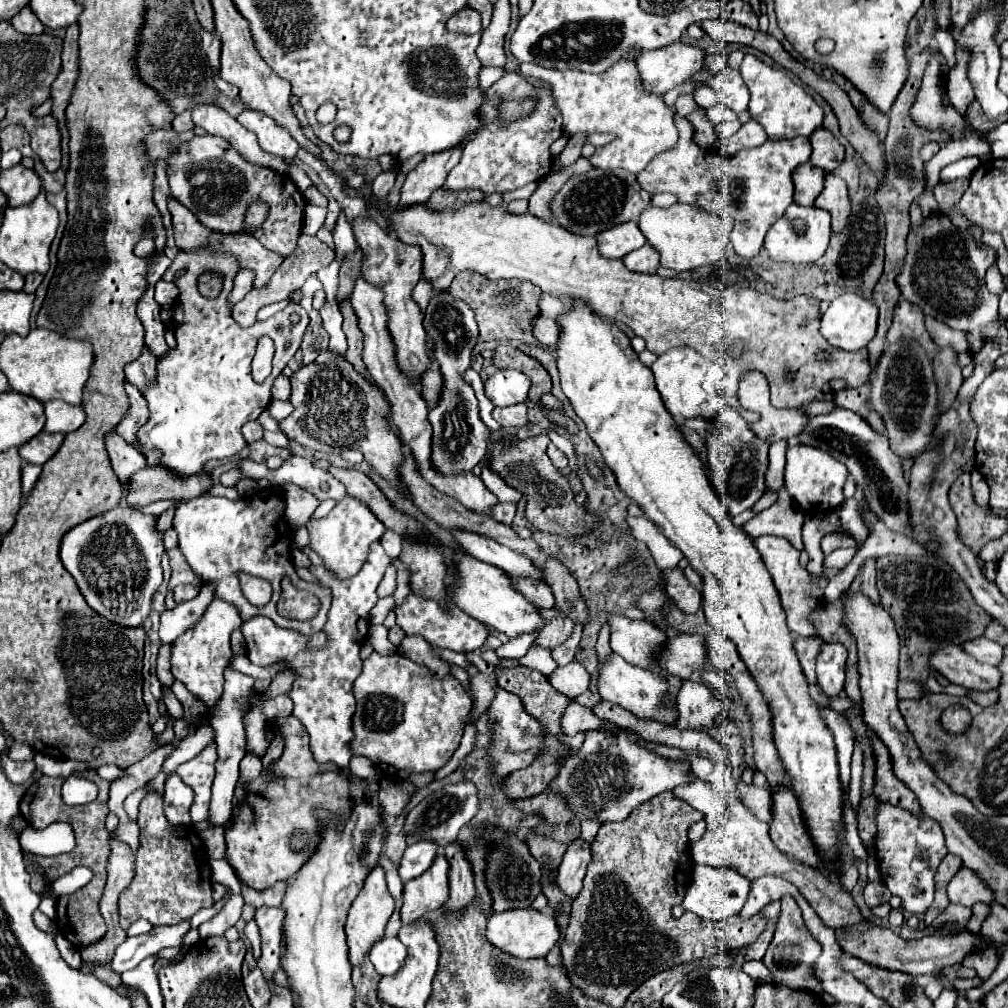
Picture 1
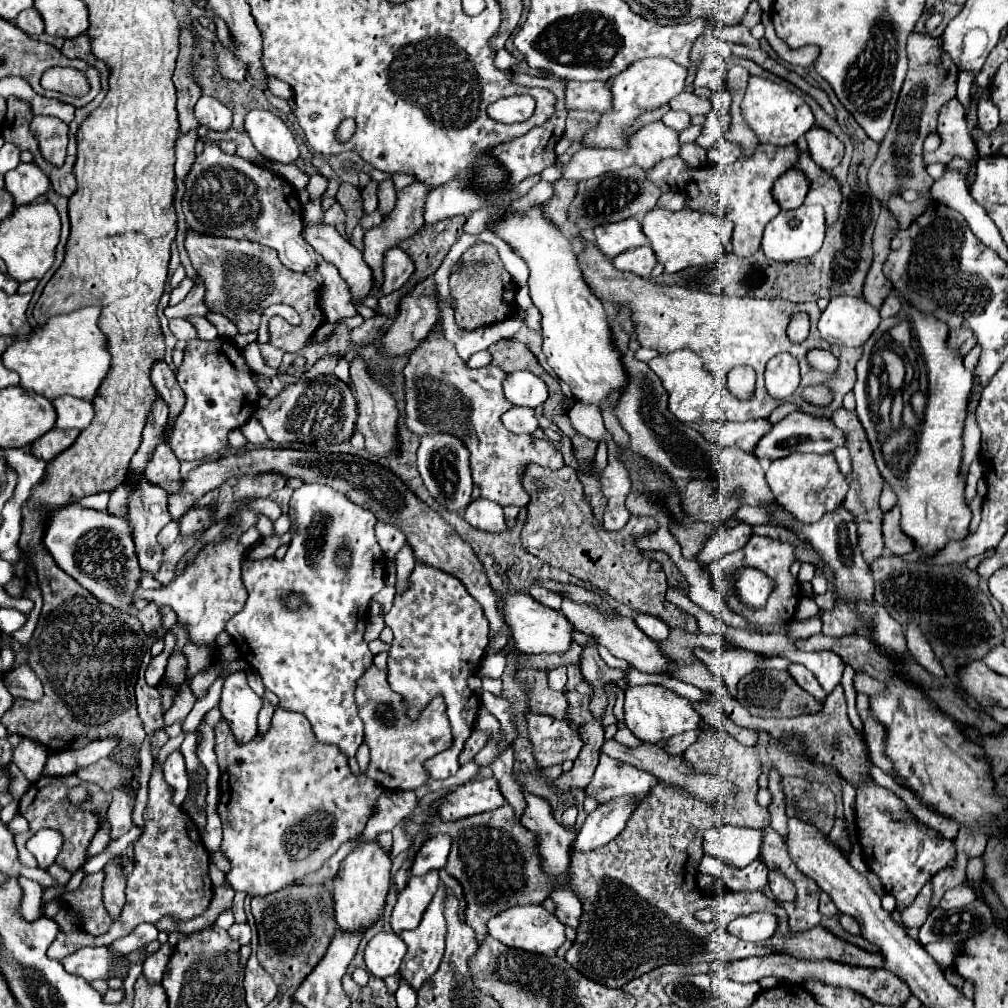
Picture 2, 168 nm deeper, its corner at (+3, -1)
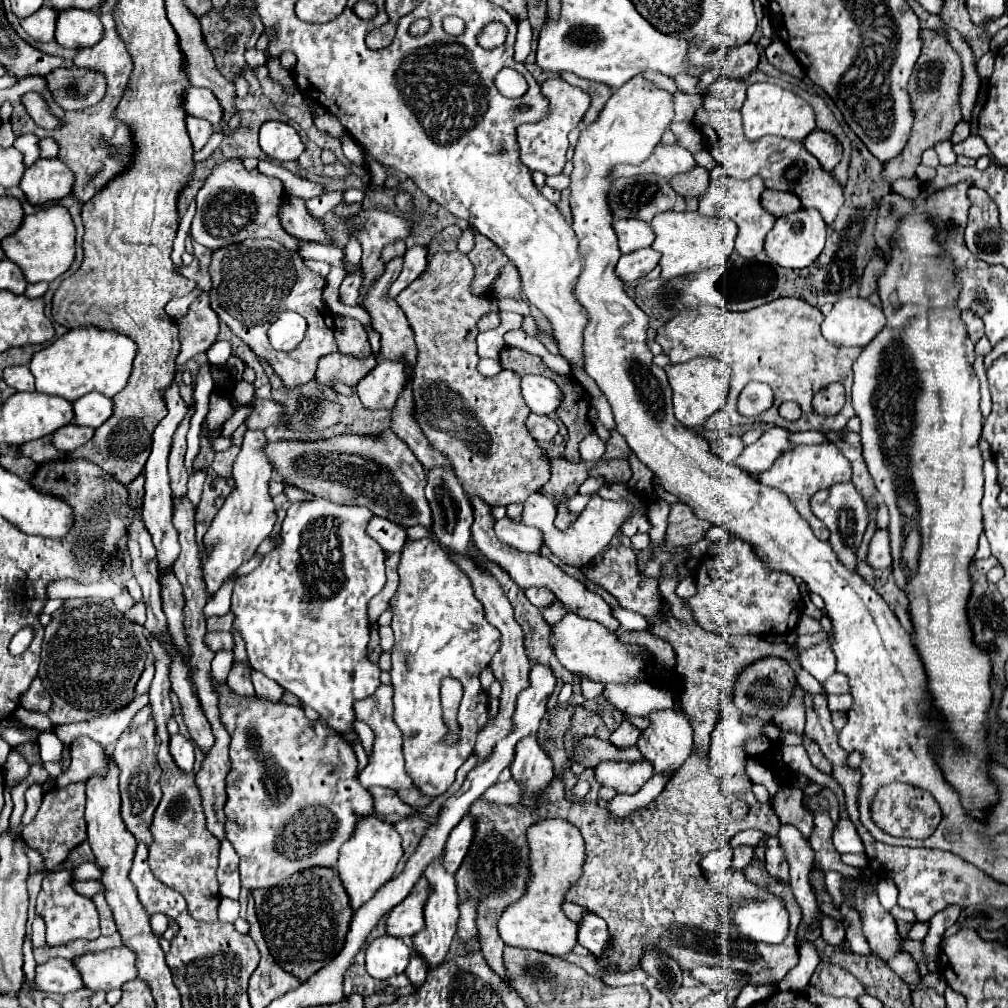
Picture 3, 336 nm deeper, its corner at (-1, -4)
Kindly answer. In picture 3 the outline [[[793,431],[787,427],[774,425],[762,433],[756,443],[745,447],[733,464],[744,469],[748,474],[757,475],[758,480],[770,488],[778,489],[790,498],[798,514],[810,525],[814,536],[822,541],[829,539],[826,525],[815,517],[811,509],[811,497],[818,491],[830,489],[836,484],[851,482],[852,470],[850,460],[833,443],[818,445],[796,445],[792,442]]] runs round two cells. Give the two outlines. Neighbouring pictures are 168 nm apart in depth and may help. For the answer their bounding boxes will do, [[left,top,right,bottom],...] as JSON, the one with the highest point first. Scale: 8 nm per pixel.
[[733,425,797,475],[758,442,852,541]]

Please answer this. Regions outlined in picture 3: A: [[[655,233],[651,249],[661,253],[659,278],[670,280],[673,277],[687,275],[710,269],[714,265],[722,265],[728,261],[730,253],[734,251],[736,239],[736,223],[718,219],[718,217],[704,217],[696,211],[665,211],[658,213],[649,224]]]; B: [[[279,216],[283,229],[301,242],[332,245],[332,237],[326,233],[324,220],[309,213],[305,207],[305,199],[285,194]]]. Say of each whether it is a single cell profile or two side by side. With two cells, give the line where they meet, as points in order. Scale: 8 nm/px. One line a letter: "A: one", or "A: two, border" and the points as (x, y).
A: one
B: one

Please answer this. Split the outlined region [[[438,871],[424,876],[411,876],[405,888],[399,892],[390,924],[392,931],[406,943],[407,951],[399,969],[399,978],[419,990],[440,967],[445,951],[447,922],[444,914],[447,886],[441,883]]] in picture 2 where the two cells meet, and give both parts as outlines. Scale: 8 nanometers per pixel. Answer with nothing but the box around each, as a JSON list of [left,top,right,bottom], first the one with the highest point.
[[390,870,441,935],[399,883,448,990]]

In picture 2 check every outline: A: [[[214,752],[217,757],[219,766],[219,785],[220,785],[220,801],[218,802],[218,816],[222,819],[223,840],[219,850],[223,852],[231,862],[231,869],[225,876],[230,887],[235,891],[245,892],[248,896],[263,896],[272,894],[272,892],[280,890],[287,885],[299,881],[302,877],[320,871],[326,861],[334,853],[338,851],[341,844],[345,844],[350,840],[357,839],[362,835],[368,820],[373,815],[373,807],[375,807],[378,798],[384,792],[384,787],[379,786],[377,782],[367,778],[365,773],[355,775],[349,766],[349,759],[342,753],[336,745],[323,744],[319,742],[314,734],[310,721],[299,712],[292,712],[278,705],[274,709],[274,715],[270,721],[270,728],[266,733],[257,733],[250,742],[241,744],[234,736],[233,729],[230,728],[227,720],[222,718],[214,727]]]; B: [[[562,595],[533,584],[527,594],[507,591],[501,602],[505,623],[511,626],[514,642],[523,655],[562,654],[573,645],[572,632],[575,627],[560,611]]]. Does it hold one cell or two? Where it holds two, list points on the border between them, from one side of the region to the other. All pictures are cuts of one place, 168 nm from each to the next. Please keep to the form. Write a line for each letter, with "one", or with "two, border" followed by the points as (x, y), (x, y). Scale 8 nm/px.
A: one
B: two, border (527, 594), (535, 601), (539, 601), (543, 605), (558, 611)

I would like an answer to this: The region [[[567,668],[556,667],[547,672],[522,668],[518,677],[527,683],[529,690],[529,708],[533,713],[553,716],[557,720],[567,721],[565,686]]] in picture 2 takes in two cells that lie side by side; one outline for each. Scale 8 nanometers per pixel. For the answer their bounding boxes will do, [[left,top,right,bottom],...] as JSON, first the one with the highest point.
[[547,666,567,693],[518,668,567,721]]

